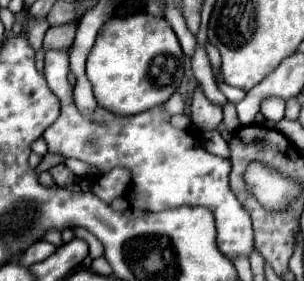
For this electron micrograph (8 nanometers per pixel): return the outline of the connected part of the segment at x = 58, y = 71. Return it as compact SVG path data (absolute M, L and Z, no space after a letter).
M72 46L64 50L46 50L44 56L46 82L50 90L60 98L62 106L58 120L46 128L42 136L46 140L48 152L60 154L62 158L78 158L96 168L100 174L108 174L116 166L130 170L130 182L134 190L132 208L144 212L160 212L182 204L206 206L216 218L218 250L224 256L248 256L254 246L250 214L244 210L244 206L240 206L238 198L228 186L230 160L204 150L198 134L174 128L170 124L170 114L164 110L164 104L134 116L118 116L98 106L92 116L82 116L74 102L74 86L68 80L70 52Z

